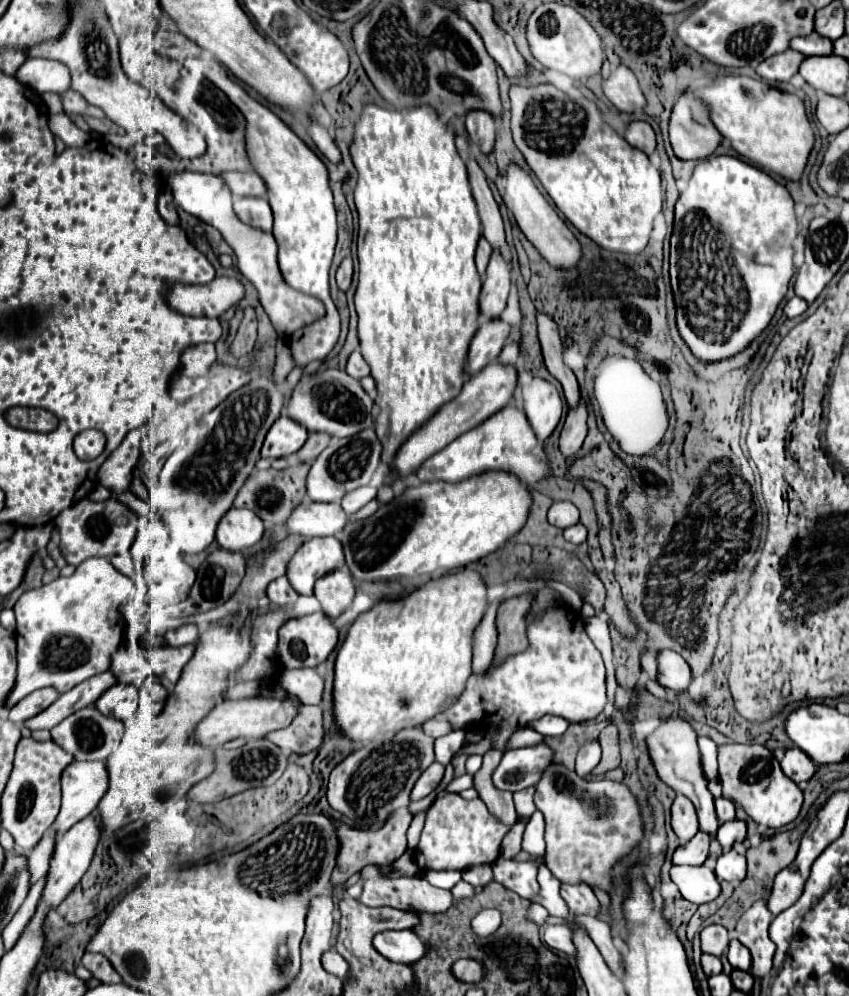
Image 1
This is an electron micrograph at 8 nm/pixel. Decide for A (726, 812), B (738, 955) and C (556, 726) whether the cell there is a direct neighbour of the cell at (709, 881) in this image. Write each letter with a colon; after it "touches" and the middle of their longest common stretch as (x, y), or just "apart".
A: apart
B: apart
C: apart

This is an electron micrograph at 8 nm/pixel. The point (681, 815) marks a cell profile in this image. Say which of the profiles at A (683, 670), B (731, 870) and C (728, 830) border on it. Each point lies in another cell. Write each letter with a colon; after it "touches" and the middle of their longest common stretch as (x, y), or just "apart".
A: apart
B: apart
C: apart

